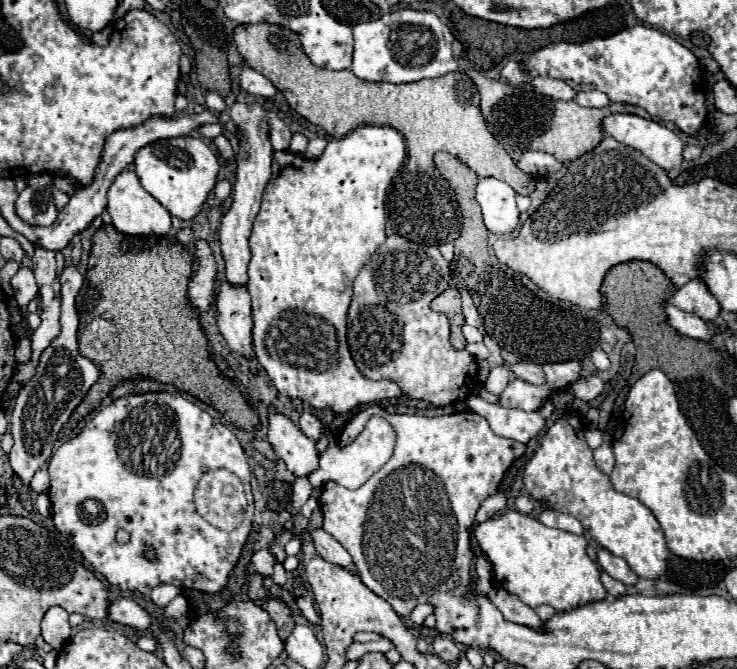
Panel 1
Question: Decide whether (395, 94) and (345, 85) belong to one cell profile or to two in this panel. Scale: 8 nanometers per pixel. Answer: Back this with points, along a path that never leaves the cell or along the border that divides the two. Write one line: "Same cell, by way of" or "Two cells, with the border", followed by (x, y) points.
Same cell, by way of (380, 104), (367, 90)

